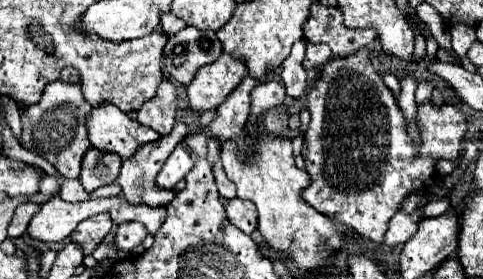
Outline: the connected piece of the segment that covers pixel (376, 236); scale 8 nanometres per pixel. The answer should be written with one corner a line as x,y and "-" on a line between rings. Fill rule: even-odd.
364,47
348,57
332,59
324,65
320,79
308,91
308,111
310,127
306,131
306,143
302,155
306,159
306,173
312,177
312,183
302,189
302,199
314,207
318,213
332,217
336,223
344,223
358,231
362,237
368,237
374,243
382,243
388,229
390,217
398,211
400,201
412,191
428,191
438,183
438,173
434,171
436,159
454,161
462,151
462,141
466,135
466,115
452,105
442,105
434,109
432,103
418,107
418,125
422,131
422,147
416,151
408,133
406,121
400,115
398,101
384,85
382,77
374,71
370,63
372,49

